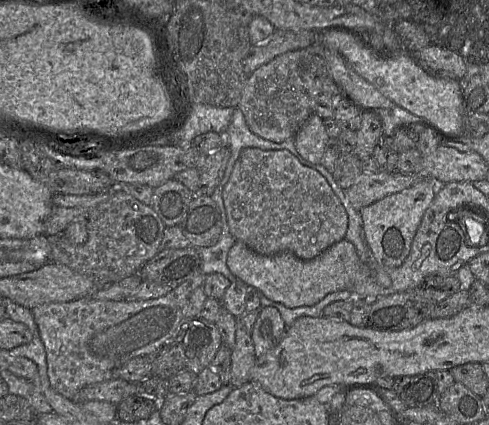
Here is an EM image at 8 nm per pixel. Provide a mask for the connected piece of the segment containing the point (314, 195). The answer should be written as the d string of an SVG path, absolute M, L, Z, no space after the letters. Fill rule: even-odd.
M255 147L243 148L234 164L230 179L224 187L222 196L226 210L228 226L234 239L243 242L251 250L260 255L270 256L281 252L291 252L301 260L311 260L333 244L343 240L347 232L348 216L346 210L333 192L326 179L315 169L302 165L300 161L288 150L261 150Z

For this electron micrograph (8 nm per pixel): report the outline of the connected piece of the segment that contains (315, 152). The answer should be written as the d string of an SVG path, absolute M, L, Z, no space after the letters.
M316 113L311 114L294 135L298 153L313 164L321 164L328 139L323 119Z

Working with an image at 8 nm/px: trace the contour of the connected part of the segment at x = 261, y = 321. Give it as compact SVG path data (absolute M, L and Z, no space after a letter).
M269 306L262 308L251 332L256 358L275 347L286 329L278 309Z

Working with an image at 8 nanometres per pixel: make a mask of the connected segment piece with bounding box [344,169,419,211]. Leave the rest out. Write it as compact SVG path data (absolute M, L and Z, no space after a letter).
M384 169L376 172L361 172L354 183L344 190L351 205L357 211L383 199L384 197L401 192L418 181L416 175L401 172L389 173Z

